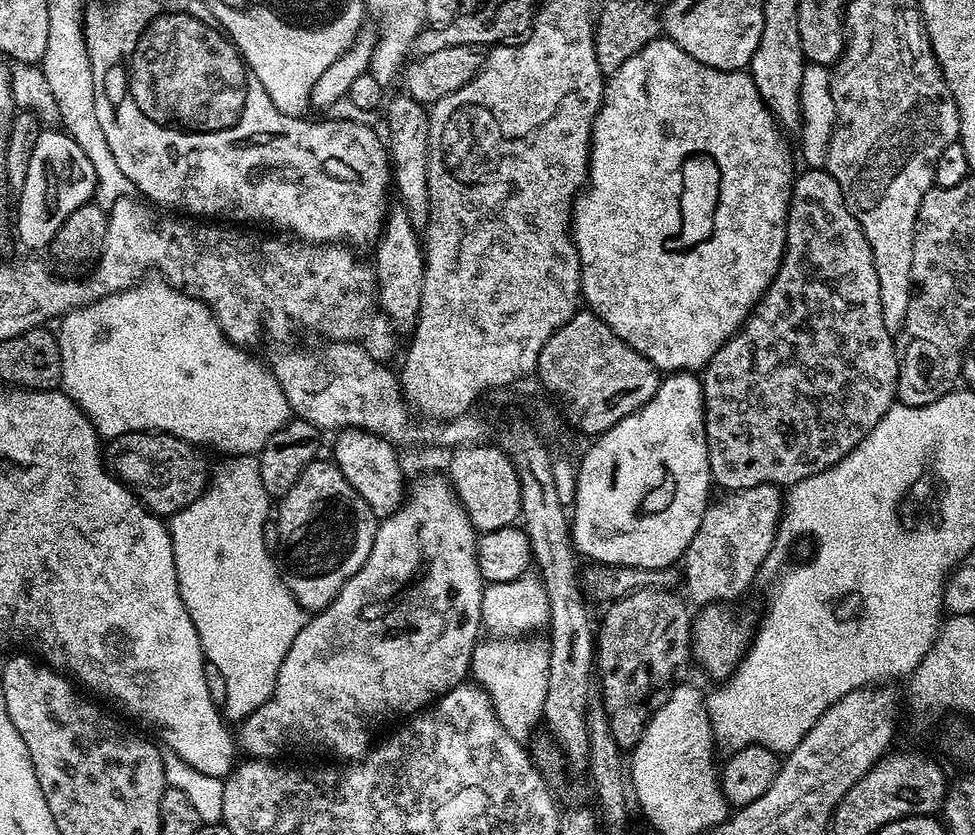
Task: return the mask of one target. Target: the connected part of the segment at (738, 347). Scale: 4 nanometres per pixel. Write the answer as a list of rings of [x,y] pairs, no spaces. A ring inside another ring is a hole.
[[[823,167],[808,168],[801,176],[799,173],[792,182],[792,202],[788,205],[788,243],[784,245],[784,261],[780,264],[771,286],[760,297],[759,304],[752,309],[740,331],[716,351],[714,358],[710,358],[710,362],[702,370],[704,429],[708,465],[715,487],[724,488],[720,490],[739,490],[763,484],[791,486],[834,467],[839,460],[851,454],[872,433],[874,426],[878,426],[880,419],[892,409],[896,400],[899,365],[898,348],[894,343],[893,333],[888,332],[886,322],[882,322],[878,270],[874,266],[870,242],[866,242],[862,226],[854,218],[854,214],[850,214],[838,182],[834,182],[834,178]]]

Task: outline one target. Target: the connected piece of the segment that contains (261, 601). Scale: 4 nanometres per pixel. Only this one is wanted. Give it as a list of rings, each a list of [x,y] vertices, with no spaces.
[[[255,455],[237,456],[227,461],[229,464],[220,473],[211,477],[210,483],[205,487],[204,492],[190,506],[186,506],[181,512],[176,513],[170,520],[170,531],[172,533],[172,549],[174,550],[174,566],[178,578],[178,590],[186,610],[190,614],[190,622],[194,622],[194,630],[198,630],[200,645],[204,651],[204,659],[209,665],[216,667],[218,675],[224,679],[224,704],[222,700],[222,712],[229,721],[239,722],[245,720],[250,713],[258,710],[272,696],[272,691],[278,678],[278,670],[290,650],[294,646],[294,638],[304,628],[306,613],[304,607],[290,594],[290,590],[284,585],[284,577],[281,569],[272,561],[269,545],[264,540],[264,528],[270,523],[270,508],[268,512],[268,492],[264,489],[264,476],[262,465]]]

